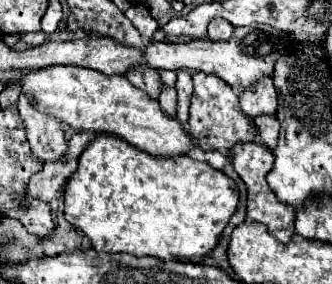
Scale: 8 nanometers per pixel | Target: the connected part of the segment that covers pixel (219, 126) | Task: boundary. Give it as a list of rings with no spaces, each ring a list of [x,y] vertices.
[[[194,73],[194,95],[190,103],[190,119],[188,119],[188,135],[198,141],[198,147],[202,151],[220,151],[224,157],[232,157],[232,147],[236,143],[250,143],[256,137],[256,127],[240,111],[238,95],[232,91],[230,85],[226,85],[216,75],[206,73]]]

